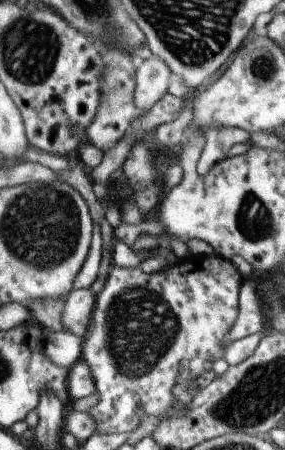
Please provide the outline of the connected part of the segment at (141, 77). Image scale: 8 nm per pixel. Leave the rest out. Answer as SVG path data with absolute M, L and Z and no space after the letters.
M153 55L137 62L134 70L134 93L132 101L140 112L147 112L167 91L172 75L168 67Z

